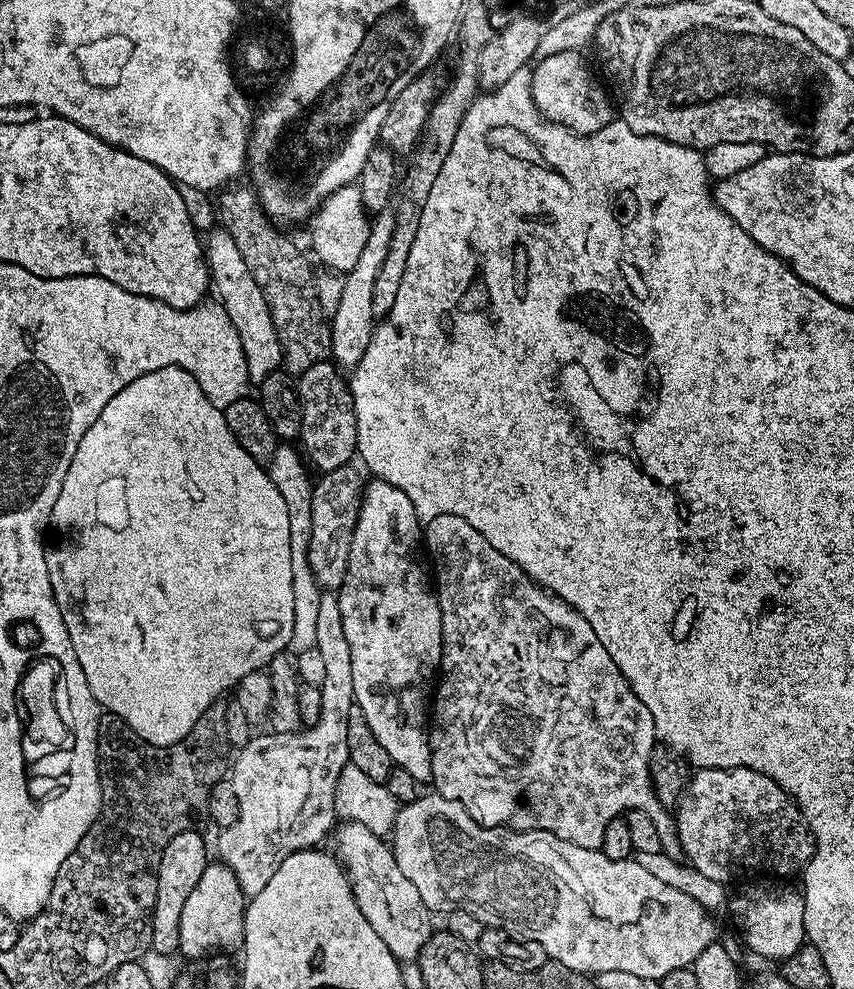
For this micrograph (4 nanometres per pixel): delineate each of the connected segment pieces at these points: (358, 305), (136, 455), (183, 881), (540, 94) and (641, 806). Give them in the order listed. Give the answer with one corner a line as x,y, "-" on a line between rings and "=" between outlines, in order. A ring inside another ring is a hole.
377,227
368,238
368,247
365,248
362,258
343,277
340,290
340,302
335,312
331,315
332,326
332,355
341,369
354,370
358,362
362,362
362,354
366,354
366,346
370,346
374,317
372,307
374,306
374,282
378,279
378,269
386,258
386,249
392,237
391,231
386,227
=
171,364
162,370
150,370
150,374
142,374
142,378
134,378
130,386
122,386
122,390
118,390
118,394
114,394
114,398
106,402
102,414
94,418
94,426
90,426
90,430
82,434
82,442
78,442
78,450
74,450
74,458
70,458
70,470
66,470
66,478
62,478
62,490
58,490
58,502
54,502
50,528
53,533
56,531
56,541
53,544
51,541
47,549
46,570
50,574
50,586
58,602
58,610
62,610
62,622
66,622
66,630
74,646
74,654
78,654
82,674
86,674
86,682
90,682
90,690
101,709
122,718
128,723
130,730
134,730
134,734
138,734
146,742
165,748
186,738
194,722
198,722
198,718
202,718
204,711
225,695
223,692
231,693
236,684
242,682
242,678
246,678
246,674
267,669
268,663
288,648
290,634
294,634
294,574
290,566
290,514
286,514
286,502
282,502
282,494
278,494
278,486
274,486
274,482
268,476
267,467
254,462
254,458
250,458
250,454
242,450
234,434
230,434
230,426
226,426
223,411
218,406
214,406
214,402
210,402
206,394
202,394
202,386
198,386
194,374
190,374
185,368
=
199,831
174,834
170,842
166,842
166,850
162,850
162,862
158,866
158,898
154,898
152,911
152,946
151,951
160,956
176,956
180,951
182,934
178,930
182,922
182,909
186,907
186,898
194,891
198,878
202,878
202,870
210,863
208,848
199,836
=
563,52
550,54
550,58
545,60
537,59
536,68
531,69
532,97
534,106
538,106
547,120
566,126
572,132
589,136
613,120
614,104
605,85
592,77
582,57
580,52
=
438,514
438,518
427,521
422,528
422,544
432,555
432,568
436,571
434,591
442,614
442,654
438,669
438,683
434,688
434,699
430,704
430,743
432,746
432,779
439,795
457,800
466,811
485,828
515,828
518,832
549,832
560,840
574,846
595,848
602,846
602,834
606,826
621,814
634,810
645,810
646,802
652,800
656,791
652,785
652,750
657,747
654,718
650,710
634,694
626,678
614,666
614,658
602,646
594,634
590,622
582,618
564,600
544,591
531,580
506,554
494,550
466,518
454,514

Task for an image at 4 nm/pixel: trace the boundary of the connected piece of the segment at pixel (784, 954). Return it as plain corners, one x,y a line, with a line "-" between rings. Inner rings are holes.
772,882
776,884
748,884
741,892
731,893
732,920
740,927
744,940
752,952
765,956
768,960
783,962
790,958
806,943
804,934
804,894
799,887
791,888
788,882

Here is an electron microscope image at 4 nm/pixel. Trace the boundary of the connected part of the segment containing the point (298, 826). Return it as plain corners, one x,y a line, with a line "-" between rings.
332,590
325,591
318,602
318,642
315,648
322,653
326,673
326,678
322,678
319,684
322,690
322,714
318,722
290,734
253,735
249,744
235,753
230,768
230,779
238,794
238,822
219,833
221,836
216,848
220,851
219,859
234,872
238,886
242,886
248,898
266,890
266,882
274,878
274,870
278,870
278,866
282,866
290,854
323,845
320,843
324,835
333,831
338,820
334,794
338,786
338,774
342,774
350,762
346,746
346,718
350,718
350,706
356,695
350,645
346,643
346,630
342,630
340,597

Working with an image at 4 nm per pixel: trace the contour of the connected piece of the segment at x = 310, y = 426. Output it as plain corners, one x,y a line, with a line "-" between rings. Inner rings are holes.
331,359
323,360
310,366
310,370
299,373
298,387
302,406
302,430
298,440
304,443
302,452
307,463
320,474
353,463
358,422
354,414
352,389
345,373

